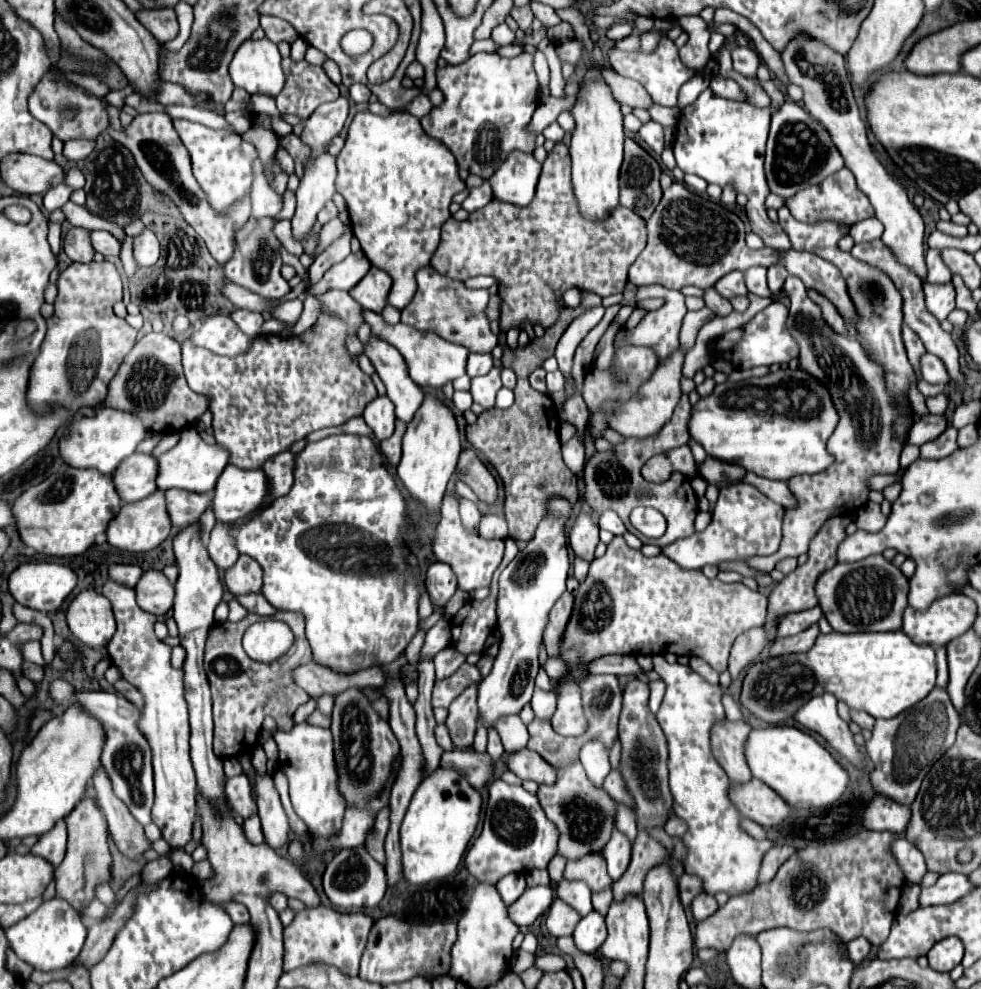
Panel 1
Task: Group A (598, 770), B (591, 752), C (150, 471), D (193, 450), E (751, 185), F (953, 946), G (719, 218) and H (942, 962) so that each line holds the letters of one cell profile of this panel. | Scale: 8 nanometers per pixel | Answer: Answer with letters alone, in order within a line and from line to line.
A B
C
D
E
F H
G

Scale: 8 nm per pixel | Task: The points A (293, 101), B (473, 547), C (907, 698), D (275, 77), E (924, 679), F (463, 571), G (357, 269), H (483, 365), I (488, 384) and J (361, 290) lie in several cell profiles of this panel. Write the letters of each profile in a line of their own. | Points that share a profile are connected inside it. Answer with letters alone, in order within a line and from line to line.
A
B F
C E
D
G
H
I
J

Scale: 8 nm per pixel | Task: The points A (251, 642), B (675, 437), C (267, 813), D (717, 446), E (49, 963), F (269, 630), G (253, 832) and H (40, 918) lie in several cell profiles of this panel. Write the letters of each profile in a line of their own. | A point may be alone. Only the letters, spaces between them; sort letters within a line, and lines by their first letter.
A F
B
C
D
E H
G

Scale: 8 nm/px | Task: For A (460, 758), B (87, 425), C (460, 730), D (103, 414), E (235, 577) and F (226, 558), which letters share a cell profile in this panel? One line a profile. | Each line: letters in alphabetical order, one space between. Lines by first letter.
A
B D
C
E
F

